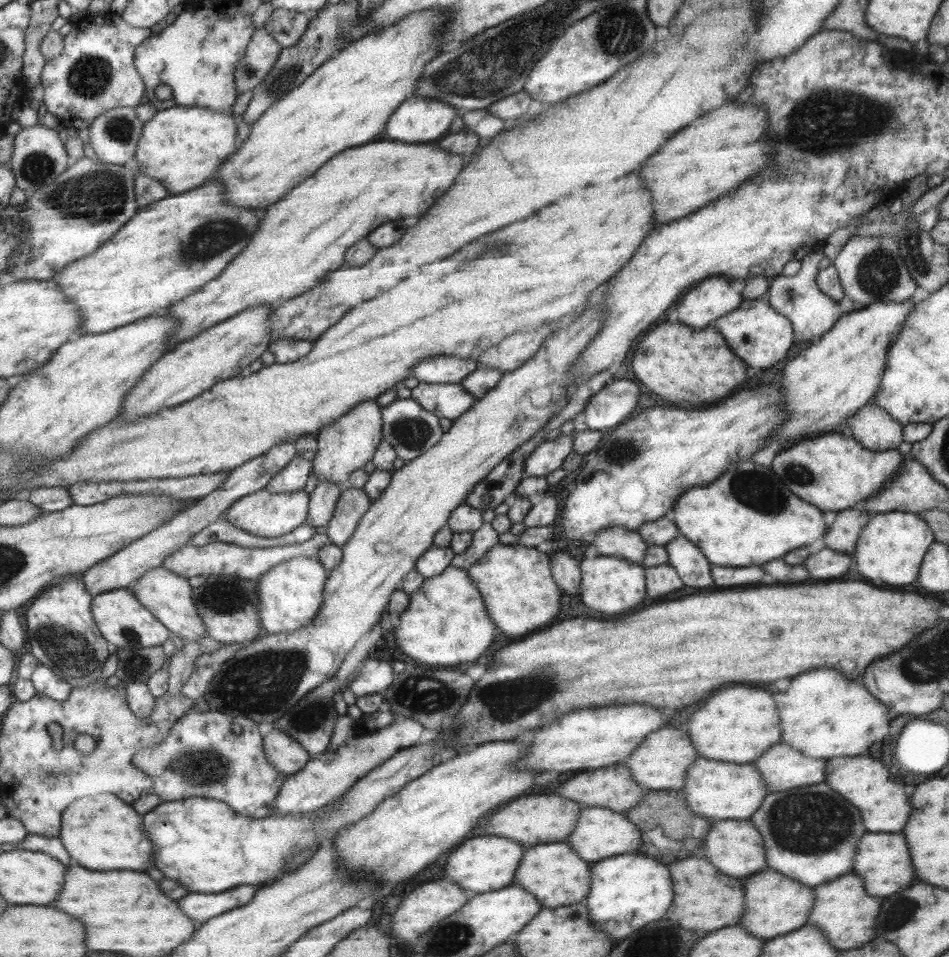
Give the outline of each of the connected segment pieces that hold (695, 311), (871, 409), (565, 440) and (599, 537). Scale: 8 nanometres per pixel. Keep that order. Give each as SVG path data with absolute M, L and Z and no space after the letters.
M709 277L689 289L676 308L679 322L697 330L735 310L743 299L741 294L729 286L727 278Z
M869 401L846 418L846 425L863 448L882 451L895 449L902 440L902 424Z
M572 434L539 443L525 459L522 476L545 476L562 465L572 451Z
M614 526L603 528L599 534L590 537L589 544L595 546L599 555L616 556L640 565L645 554L646 542L636 531Z

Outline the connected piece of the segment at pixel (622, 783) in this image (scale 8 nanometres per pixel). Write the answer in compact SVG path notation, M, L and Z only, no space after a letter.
M617 763L593 769L592 771L577 772L577 775L568 779L564 784L561 784L559 794L578 802L581 807L598 806L614 810L615 812L625 813L630 808L639 804L646 791L641 785L637 785L633 781L633 777L628 772L625 764Z

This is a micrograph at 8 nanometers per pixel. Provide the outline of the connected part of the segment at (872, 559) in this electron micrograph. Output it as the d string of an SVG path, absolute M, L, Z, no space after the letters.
M899 511L873 514L855 541L852 561L857 574L867 580L879 580L883 584L889 582L889 586L905 586L917 578L923 555L933 541L929 525L917 514Z

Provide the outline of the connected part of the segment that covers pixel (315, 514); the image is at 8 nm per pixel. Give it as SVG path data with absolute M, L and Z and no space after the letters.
M328 480L317 481L309 494L309 513L305 524L312 527L326 526L333 515L333 508L335 508L335 503L337 503L339 493L342 490L343 487Z

